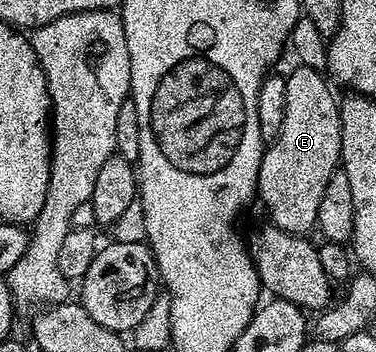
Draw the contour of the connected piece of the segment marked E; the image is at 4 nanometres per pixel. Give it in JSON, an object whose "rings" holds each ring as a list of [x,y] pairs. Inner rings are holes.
{"rings":[[[300,64],[287,74],[283,124],[273,142],[264,147],[257,177],[259,202],[269,213],[268,221],[292,234],[308,235],[317,226],[319,199],[327,180],[341,161],[341,108],[329,91],[330,83],[320,70]]]}

